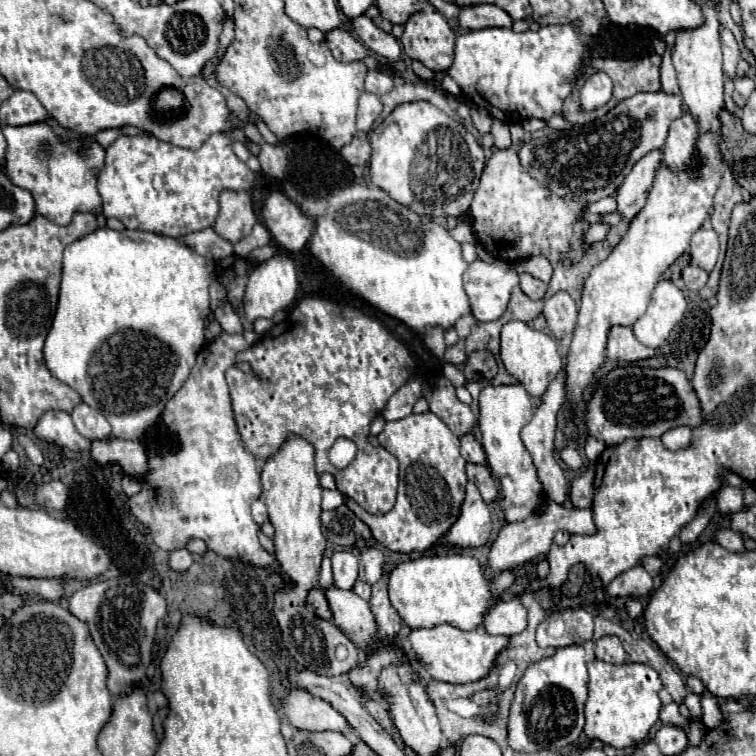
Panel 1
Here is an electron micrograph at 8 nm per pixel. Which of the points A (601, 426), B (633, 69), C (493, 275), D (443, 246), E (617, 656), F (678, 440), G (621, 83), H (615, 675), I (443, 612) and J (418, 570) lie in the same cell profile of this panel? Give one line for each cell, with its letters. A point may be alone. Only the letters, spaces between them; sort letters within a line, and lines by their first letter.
A
B G
C
D
E
F
H
I J

